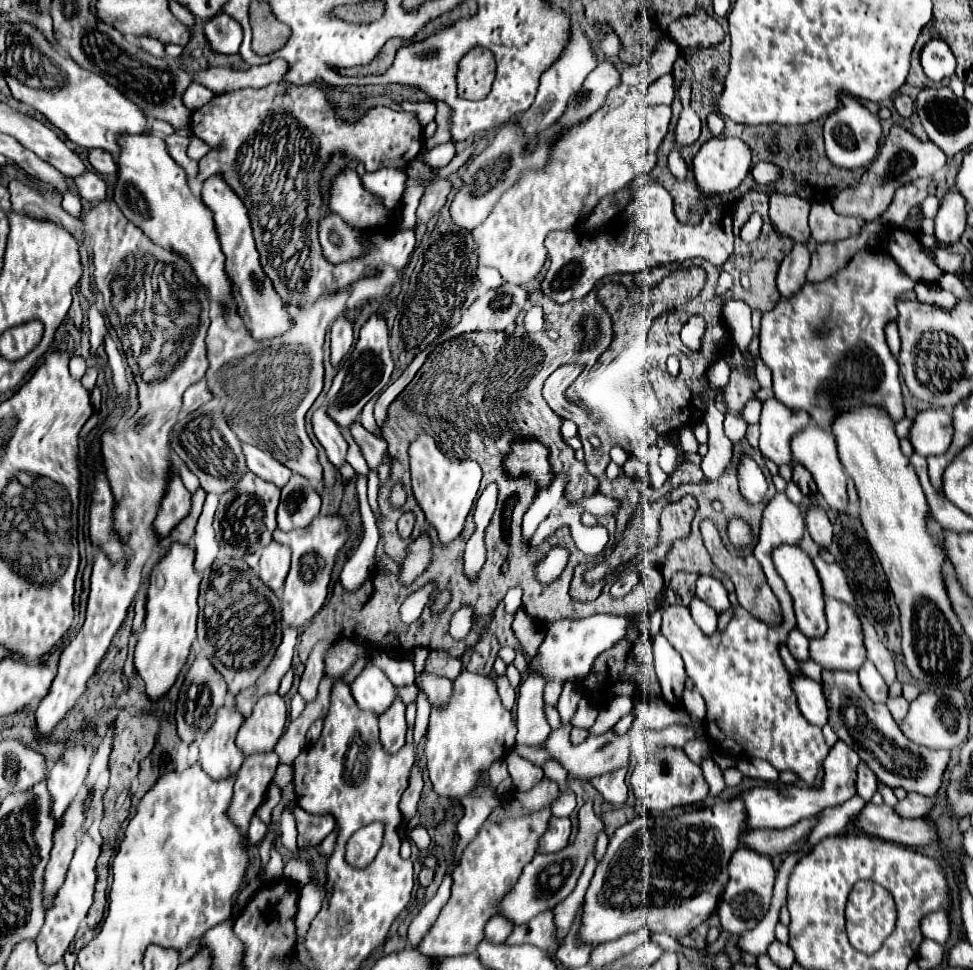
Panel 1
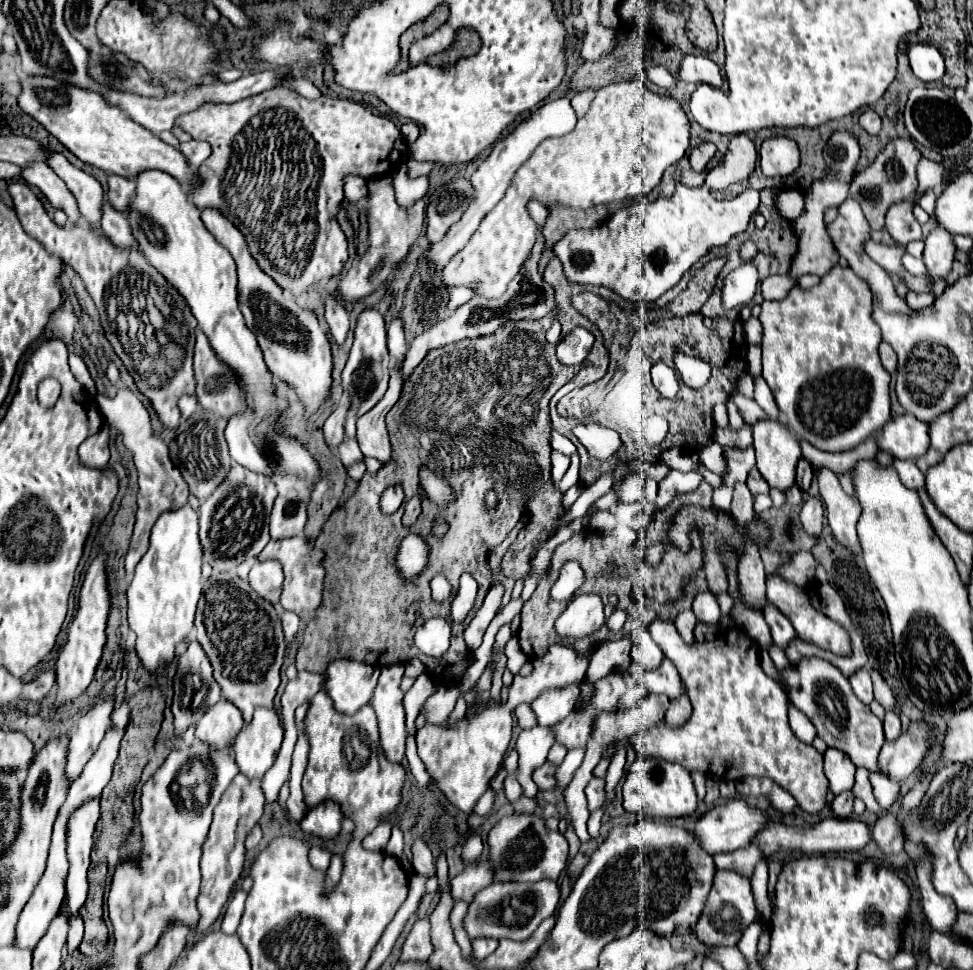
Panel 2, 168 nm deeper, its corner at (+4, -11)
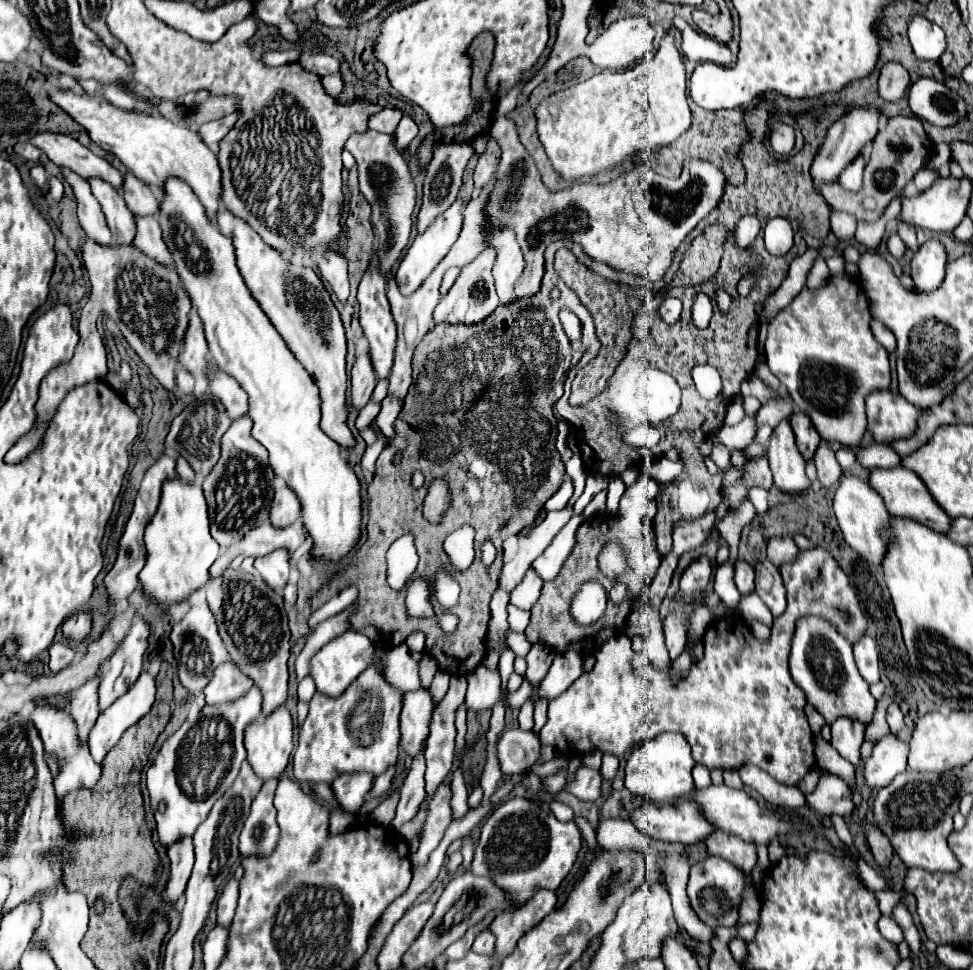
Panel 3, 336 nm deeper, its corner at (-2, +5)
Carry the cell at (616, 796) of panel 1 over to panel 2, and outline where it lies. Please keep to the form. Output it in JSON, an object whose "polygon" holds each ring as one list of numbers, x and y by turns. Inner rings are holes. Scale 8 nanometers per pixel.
{"polygon":[[592,778,586,786,586,798,588,798,588,810,594,812,604,804,604,780,602,778]]}

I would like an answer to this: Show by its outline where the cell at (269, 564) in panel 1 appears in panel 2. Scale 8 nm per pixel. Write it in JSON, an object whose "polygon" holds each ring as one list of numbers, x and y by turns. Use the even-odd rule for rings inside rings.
{"polygon":[[268,560,268,562,256,562,248,574,248,584,252,586,252,590,262,596,264,600,268,600,272,606,278,608,280,602,280,592,282,592,282,566,276,560]]}

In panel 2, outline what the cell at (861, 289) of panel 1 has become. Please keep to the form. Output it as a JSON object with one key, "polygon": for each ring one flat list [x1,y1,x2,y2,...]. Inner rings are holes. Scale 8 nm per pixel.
{"polygon":[[836,266,818,286,810,290,794,286,784,300,764,302,760,322,764,326,762,376,792,434,808,440,818,450,846,452,862,444,890,420,890,374,878,356,882,336,878,324,872,320,872,292,850,268]]}

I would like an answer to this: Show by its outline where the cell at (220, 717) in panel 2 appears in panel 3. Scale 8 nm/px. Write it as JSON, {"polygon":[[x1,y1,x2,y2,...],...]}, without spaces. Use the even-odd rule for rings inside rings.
{"polygon":[[228,660,214,672,210,684,204,688,206,704,218,706,224,702,234,702,242,698,250,688,252,688,252,680,242,672,238,672,238,668]]}

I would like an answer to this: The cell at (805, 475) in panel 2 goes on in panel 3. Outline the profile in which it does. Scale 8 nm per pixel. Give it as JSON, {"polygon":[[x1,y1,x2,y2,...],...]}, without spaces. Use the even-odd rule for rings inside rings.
{"polygon":[[794,414,790,418,790,424,794,428,794,434,796,434,796,444,798,444,798,450,800,454,804,456,806,462,814,460,814,454,820,446,820,436,818,432,814,432,814,426,810,424,810,420,806,420,806,416,802,414]]}

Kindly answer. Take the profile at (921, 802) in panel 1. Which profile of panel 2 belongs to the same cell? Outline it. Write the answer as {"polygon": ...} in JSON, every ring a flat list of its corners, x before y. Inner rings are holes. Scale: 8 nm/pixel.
{"polygon":[[894,814,880,816,872,828,872,838,878,846,878,850,886,856,898,854,904,848,904,836,898,824,898,818]]}

